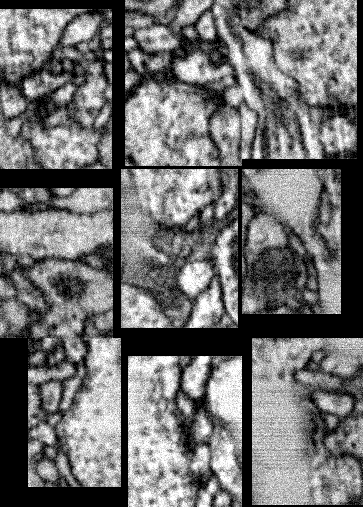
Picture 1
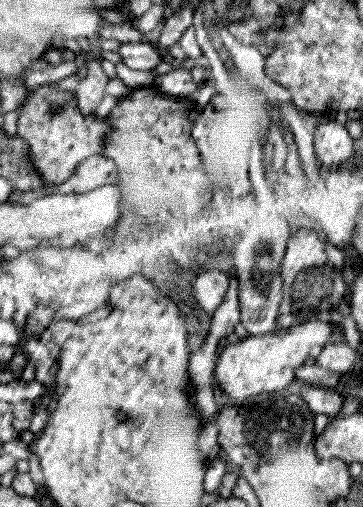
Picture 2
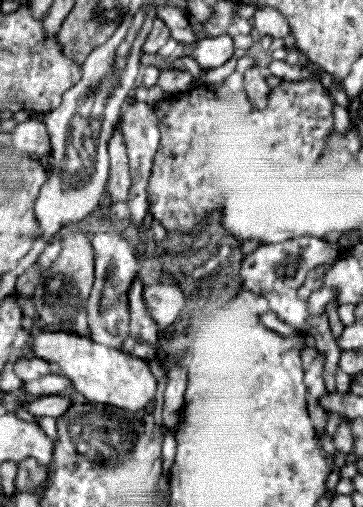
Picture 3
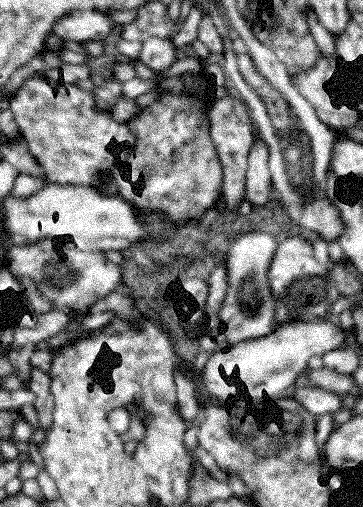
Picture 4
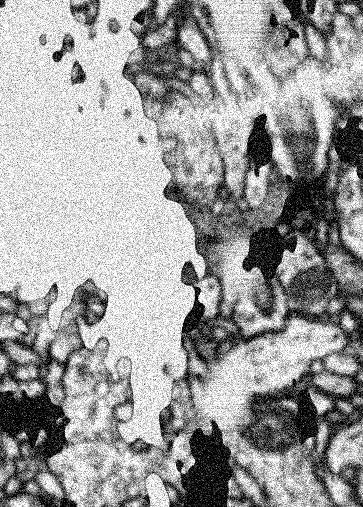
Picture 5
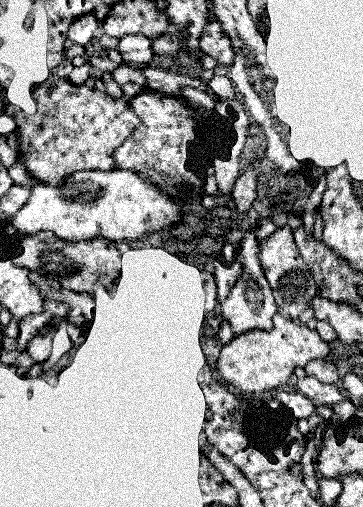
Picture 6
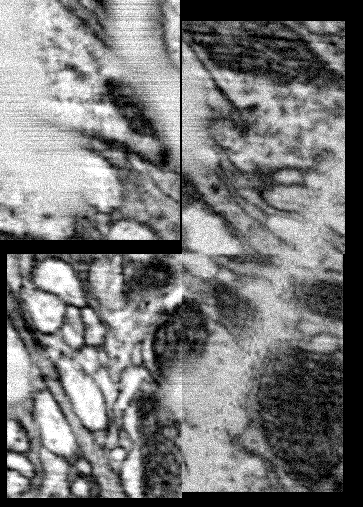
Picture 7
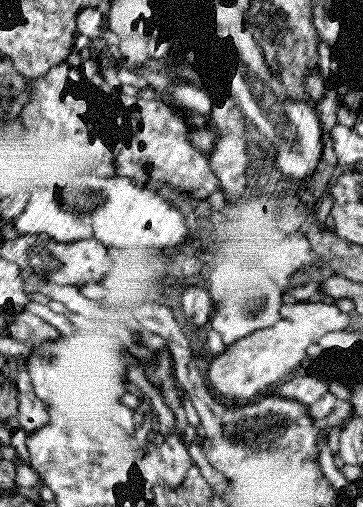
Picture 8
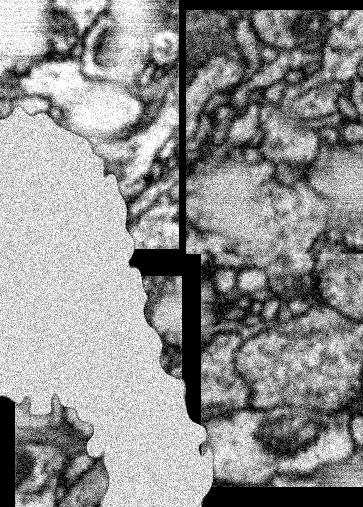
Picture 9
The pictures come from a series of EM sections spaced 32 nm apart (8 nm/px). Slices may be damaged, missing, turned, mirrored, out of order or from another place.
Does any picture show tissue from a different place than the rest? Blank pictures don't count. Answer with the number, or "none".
7

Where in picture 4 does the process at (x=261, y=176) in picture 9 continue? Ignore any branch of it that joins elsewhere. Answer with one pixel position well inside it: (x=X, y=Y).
(x=120, y=420)

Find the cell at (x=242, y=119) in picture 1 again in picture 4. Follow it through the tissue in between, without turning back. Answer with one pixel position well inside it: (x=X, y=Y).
(x=259, y=182)

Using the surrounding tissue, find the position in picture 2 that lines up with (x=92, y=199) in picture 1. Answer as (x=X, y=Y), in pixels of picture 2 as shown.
(x=89, y=180)

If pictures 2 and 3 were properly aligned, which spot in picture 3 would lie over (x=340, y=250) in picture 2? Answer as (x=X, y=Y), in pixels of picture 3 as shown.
(x=43, y=255)

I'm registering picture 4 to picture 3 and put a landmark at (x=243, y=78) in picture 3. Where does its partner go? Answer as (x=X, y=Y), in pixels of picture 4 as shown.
(x=126, y=85)

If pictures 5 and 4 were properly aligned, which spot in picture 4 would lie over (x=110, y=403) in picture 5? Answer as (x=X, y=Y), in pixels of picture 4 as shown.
(x=99, y=408)

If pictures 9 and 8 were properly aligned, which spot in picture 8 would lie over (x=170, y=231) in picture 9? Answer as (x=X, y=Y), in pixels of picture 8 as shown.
(x=190, y=501)

